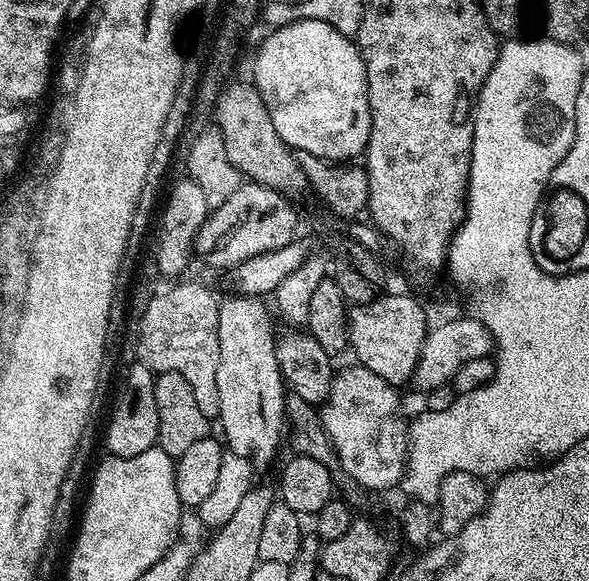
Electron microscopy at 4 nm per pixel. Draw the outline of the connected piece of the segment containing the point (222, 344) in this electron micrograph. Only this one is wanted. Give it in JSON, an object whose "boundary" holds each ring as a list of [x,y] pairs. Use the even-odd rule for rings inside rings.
{"boundary":[[[235,297],[223,299],[218,312],[218,423],[224,429],[227,449],[260,468],[275,460],[280,446],[280,429],[286,426],[286,383],[278,368],[278,334],[272,331],[273,315],[270,310],[268,315],[259,297]]]}

